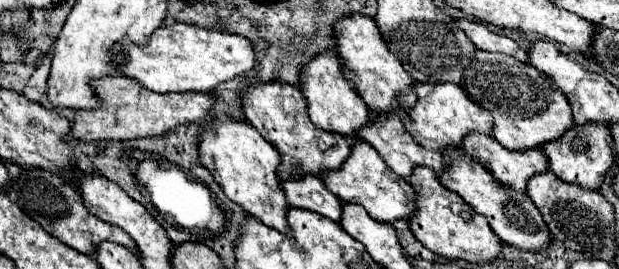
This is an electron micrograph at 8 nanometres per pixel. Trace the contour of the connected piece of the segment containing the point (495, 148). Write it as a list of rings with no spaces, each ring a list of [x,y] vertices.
[[[473,134],[463,144],[463,152],[477,160],[497,182],[517,192],[527,192],[527,182],[547,170],[547,156],[543,150],[533,152],[509,152],[493,136]]]

